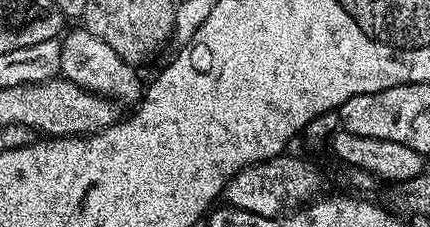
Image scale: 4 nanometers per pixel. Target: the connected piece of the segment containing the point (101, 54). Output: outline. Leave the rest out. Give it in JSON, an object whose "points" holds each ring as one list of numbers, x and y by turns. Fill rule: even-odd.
{"points":[[74,30,65,33,61,41,61,75,92,94,104,95,120,104,132,106,140,102,144,93,144,82,141,82,135,71,137,69,131,63,125,62,114,49,109,48,105,37,92,32]]}

